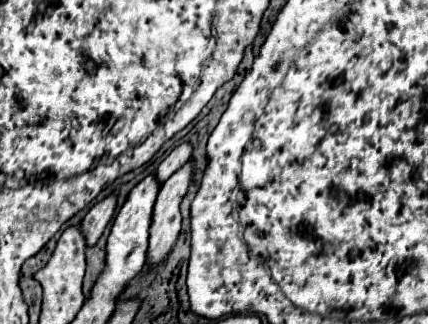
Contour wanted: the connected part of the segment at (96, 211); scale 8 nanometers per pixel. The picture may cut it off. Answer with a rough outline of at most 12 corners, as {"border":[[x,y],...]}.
{"border":[[116,193],[90,207],[82,221],[88,245],[94,245],[116,209]]}

